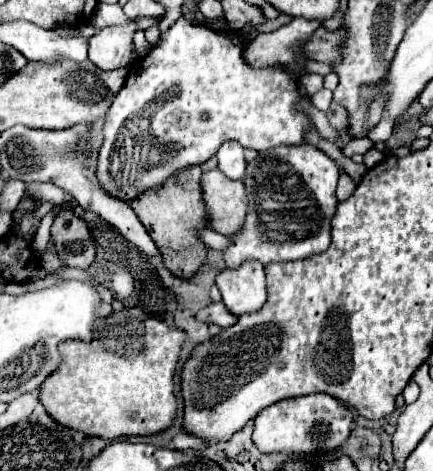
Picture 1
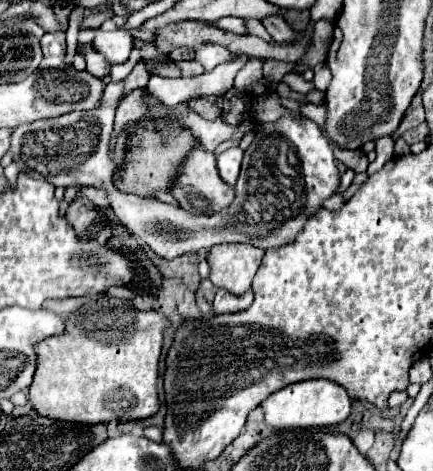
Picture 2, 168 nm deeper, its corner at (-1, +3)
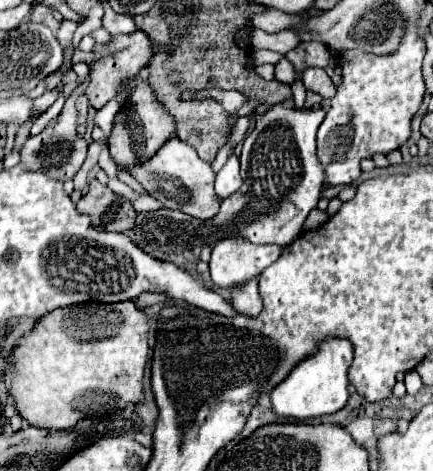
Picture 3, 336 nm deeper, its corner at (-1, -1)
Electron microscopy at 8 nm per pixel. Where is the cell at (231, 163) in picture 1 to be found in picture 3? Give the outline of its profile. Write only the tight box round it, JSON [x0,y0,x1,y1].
[215,154,241,198]

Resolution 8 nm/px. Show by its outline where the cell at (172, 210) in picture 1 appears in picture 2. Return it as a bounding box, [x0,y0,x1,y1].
[113,92,197,196]

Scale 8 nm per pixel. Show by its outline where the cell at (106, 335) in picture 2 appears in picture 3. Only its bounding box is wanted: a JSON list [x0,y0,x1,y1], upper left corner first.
[11,302,149,430]

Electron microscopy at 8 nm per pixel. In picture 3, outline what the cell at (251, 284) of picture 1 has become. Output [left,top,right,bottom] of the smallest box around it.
[211,240,281,288]

